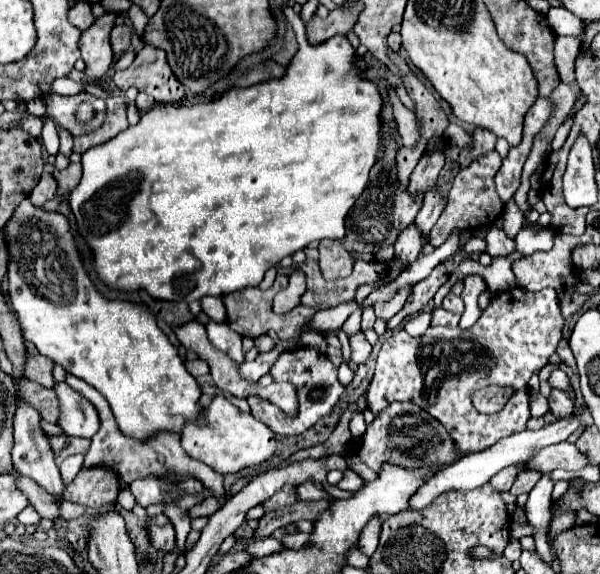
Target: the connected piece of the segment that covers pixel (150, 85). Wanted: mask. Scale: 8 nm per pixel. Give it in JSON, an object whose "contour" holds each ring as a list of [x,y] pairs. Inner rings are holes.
{"contour":[[[144,45],[128,69],[114,73],[114,83],[118,89],[136,87],[152,95],[158,103],[176,103],[184,97],[186,89],[180,85],[172,73],[166,53],[154,45]]]}

